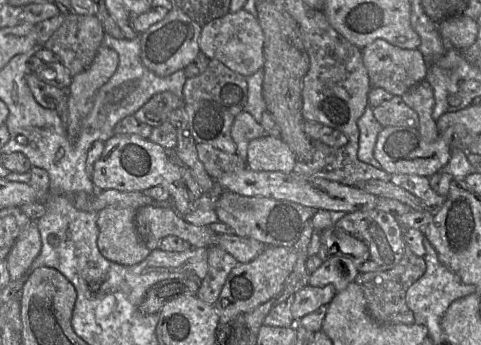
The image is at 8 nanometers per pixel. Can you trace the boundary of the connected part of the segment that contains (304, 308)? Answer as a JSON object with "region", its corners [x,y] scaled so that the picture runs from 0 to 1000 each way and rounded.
{"region":[[[692,826],[672,835],[636,829],[609,855],[605,910],[613,933],[628,919],[661,899],[667,887],[682,887],[701,843]]]}

